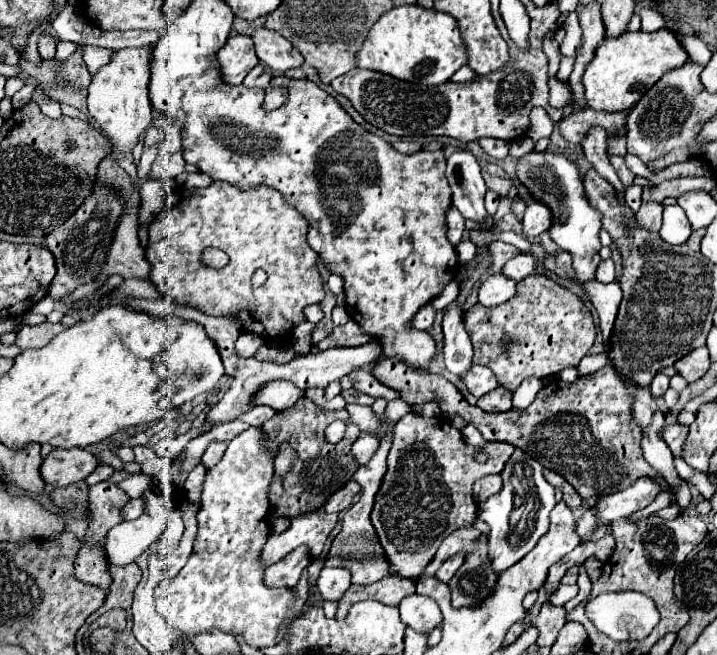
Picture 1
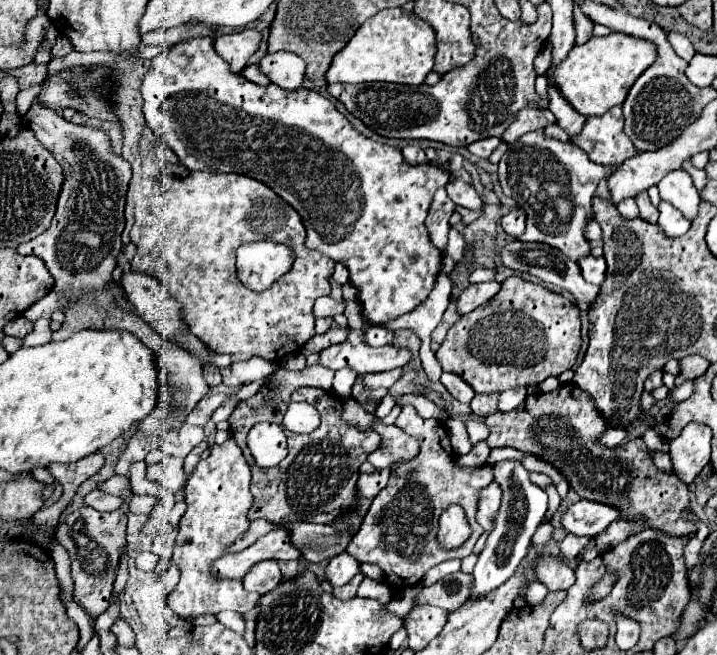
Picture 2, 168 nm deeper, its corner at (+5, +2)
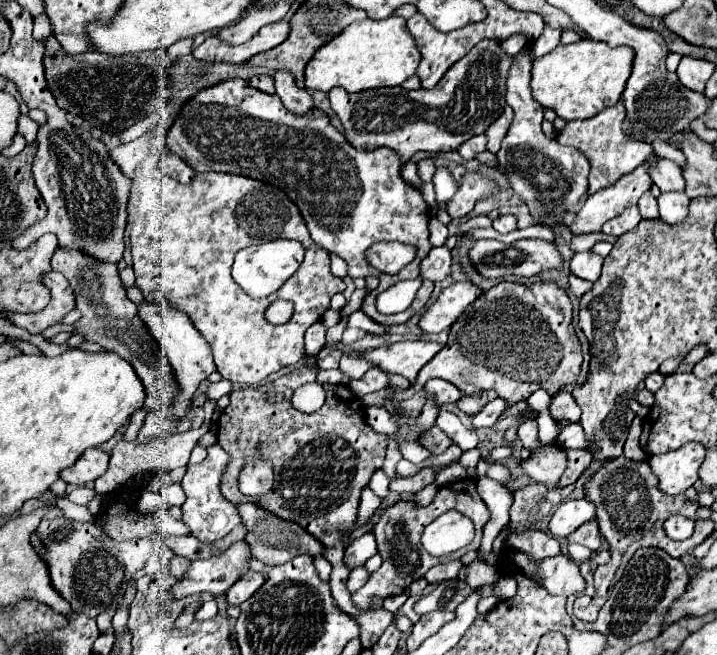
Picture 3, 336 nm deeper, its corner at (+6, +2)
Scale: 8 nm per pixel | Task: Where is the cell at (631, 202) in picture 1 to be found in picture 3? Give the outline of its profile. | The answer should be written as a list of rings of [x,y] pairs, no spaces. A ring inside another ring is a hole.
[[[634,205],[634,207],[624,209],[624,211],[622,211],[618,217],[610,219],[608,223],[604,223],[602,233],[606,233],[606,235],[614,235],[614,237],[620,237],[622,233],[626,233],[626,231],[634,229],[634,227],[636,227],[640,221],[642,221],[640,211],[638,211],[638,207]]]

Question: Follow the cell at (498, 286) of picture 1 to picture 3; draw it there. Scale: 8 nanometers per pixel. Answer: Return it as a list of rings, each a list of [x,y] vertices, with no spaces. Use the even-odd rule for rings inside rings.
[[[470,281],[454,283],[446,287],[440,297],[422,311],[420,329],[426,333],[440,333],[454,325],[454,321],[464,313],[464,309],[478,299],[482,289]]]

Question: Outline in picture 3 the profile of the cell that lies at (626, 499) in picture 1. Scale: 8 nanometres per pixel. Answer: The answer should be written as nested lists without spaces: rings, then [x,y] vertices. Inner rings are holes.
[[[572,499],[572,501],[564,501],[552,515],[550,519],[550,533],[554,537],[568,537],[570,533],[574,533],[580,525],[588,523],[596,519],[594,513],[594,505],[586,499]]]

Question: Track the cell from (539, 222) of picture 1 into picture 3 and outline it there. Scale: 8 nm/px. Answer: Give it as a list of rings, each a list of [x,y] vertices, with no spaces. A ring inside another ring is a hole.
[[[502,213],[498,219],[494,219],[492,227],[498,233],[512,233],[512,231],[516,231],[516,217],[510,213]]]

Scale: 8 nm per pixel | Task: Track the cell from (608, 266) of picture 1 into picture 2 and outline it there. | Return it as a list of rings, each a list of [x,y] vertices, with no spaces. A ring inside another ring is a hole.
[[[587,255],[585,259],[579,259],[579,267],[581,267],[581,273],[583,277],[593,283],[593,285],[601,285],[605,281],[605,259],[603,257],[593,257],[593,255]]]

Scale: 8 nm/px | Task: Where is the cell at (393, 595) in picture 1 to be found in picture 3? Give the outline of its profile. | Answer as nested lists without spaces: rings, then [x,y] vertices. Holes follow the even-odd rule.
[[[358,567],[356,571],[350,573],[350,577],[348,577],[348,581],[346,581],[346,589],[348,589],[350,593],[356,593],[356,591],[368,581],[368,577],[370,577],[370,573],[368,573],[364,567]]]

